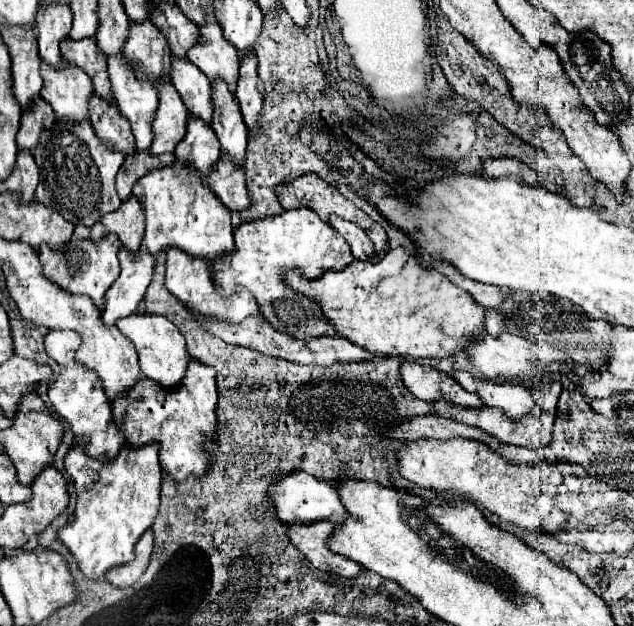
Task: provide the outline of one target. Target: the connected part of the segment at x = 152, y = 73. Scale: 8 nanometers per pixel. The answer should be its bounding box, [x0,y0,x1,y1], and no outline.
[122,20,168,84]

